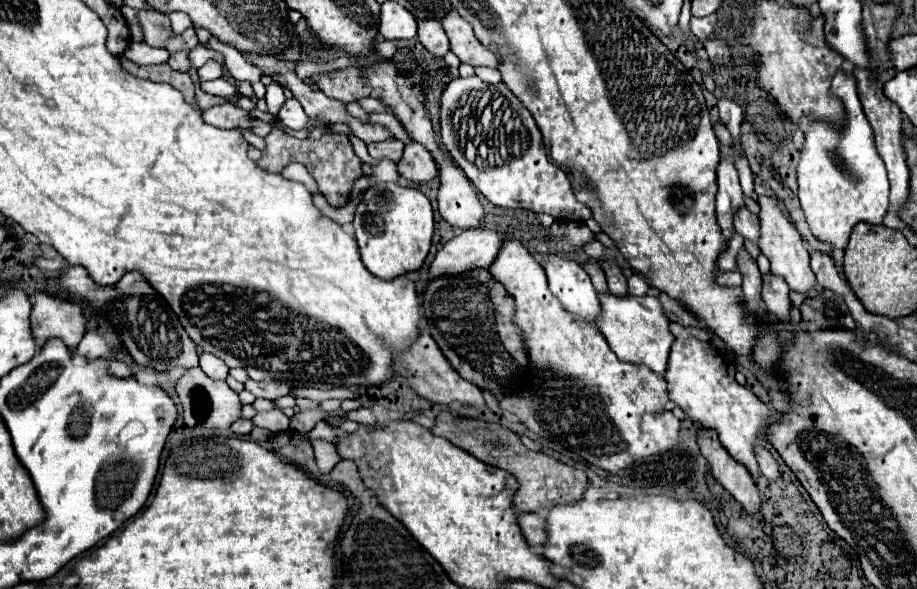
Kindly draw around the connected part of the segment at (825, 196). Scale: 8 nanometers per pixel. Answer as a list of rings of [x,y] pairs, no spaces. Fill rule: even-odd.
[[[840,70],[832,80],[832,94],[836,94],[846,108],[846,126],[842,130],[832,128],[826,122],[810,122],[806,132],[804,150],[798,164],[798,196],[806,214],[806,222],[816,240],[844,250],[852,228],[858,222],[882,224],[888,212],[888,178],[882,158],[876,152],[874,132],[864,116],[862,104],[856,92],[856,80],[852,74]],[[834,156],[842,156],[844,166],[838,168]]]

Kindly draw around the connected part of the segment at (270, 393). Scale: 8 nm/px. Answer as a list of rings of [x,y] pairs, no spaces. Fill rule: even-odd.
[[[251,378],[246,382],[246,390],[252,392],[256,398],[275,400],[288,395],[293,385],[287,382],[276,382],[276,380],[254,381]]]

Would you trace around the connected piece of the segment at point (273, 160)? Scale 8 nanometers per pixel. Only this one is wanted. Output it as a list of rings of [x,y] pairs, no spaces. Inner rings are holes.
[[[274,124],[272,132],[266,136],[266,150],[262,152],[262,158],[258,162],[260,168],[268,172],[280,172],[286,164],[300,162],[308,168],[312,178],[316,180],[320,192],[328,200],[332,208],[342,208],[348,202],[350,188],[354,188],[354,180],[362,176],[362,162],[354,154],[354,148],[348,140],[348,136],[342,134],[326,134],[320,140],[298,140],[280,130],[278,124]]]

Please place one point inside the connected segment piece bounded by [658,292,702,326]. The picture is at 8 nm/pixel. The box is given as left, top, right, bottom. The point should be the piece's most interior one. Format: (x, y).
(675, 312)

